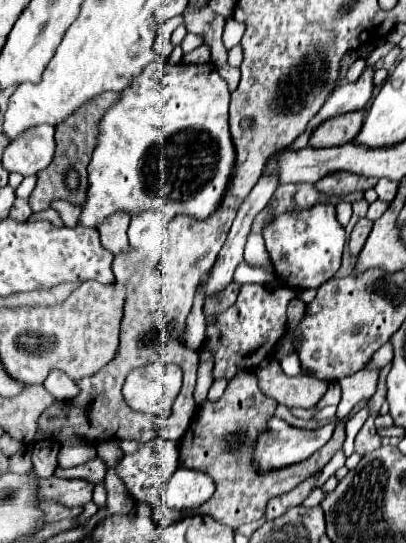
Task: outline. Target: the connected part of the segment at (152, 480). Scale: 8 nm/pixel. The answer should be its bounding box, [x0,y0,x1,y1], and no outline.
[118,437,182,525]

